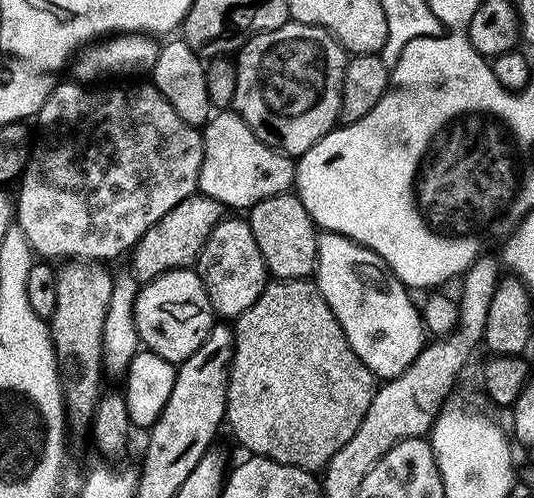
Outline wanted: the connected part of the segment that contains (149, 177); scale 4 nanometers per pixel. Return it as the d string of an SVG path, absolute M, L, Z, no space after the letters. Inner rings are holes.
M75 79L70 80L64 85L63 82L56 84L51 94L45 99L45 103L39 108L37 114L39 137L37 133L37 144L18 182L20 185L19 197L17 193L17 227L22 230L27 242L31 244L32 254L39 256L40 253L43 256L40 258L63 257L59 259L82 259L107 263L110 262L110 257L119 257L123 252L124 256L128 251L134 249L141 235L145 235L149 227L153 227L161 218L169 215L169 211L173 211L177 203L196 196L199 188L199 172L203 162L203 134L196 126L185 123L185 119L181 119L177 111L173 111L169 99L165 99L165 95L157 91L154 83L131 85L128 89L91 89L95 87L87 83L80 83Z

